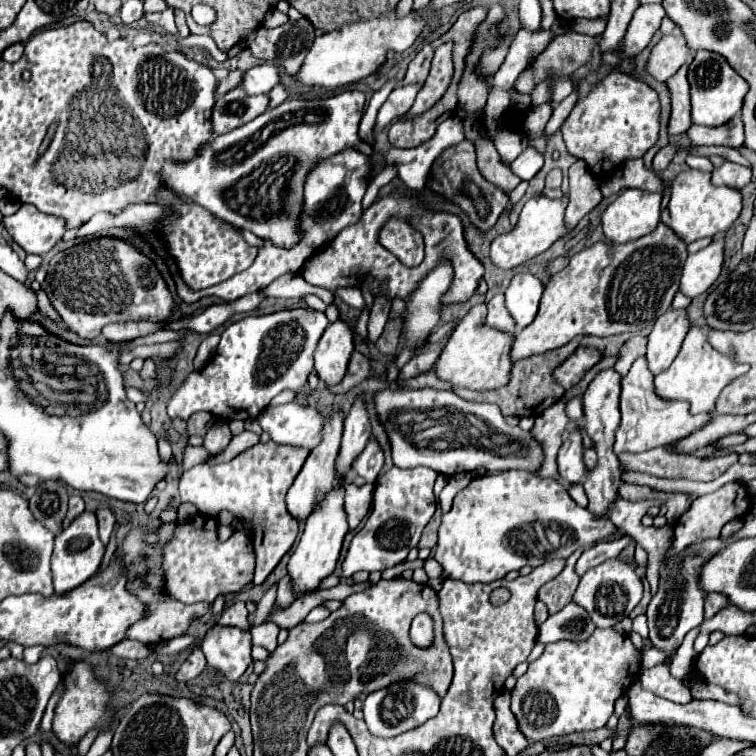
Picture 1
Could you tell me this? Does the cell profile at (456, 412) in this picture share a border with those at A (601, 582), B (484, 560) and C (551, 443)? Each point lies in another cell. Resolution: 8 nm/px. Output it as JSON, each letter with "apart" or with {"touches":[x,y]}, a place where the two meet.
{"A":"apart","B":{"touches":[511,470]},"C":{"touches":[542,448]}}

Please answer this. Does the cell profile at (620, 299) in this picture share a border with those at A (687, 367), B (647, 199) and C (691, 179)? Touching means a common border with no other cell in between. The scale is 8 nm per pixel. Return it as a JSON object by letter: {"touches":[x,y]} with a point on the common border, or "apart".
{"A":"apart","B":{"touches":[633,239]},"C":{"touches":[674,232]}}

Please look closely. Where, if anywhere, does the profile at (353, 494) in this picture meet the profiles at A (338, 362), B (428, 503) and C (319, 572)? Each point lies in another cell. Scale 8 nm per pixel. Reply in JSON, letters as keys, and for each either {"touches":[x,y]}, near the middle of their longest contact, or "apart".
{"A":"apart","B":{"touches":[371,499]},"C":{"touches":[344,510]}}

